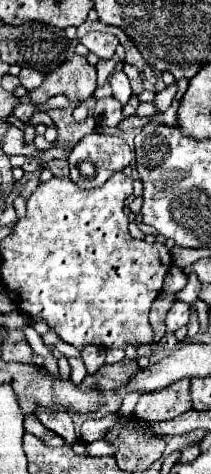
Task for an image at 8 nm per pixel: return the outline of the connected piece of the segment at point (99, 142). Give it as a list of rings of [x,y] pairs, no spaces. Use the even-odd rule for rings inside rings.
[[[91,132],[83,136],[69,154],[69,166],[71,166],[71,180],[81,188],[95,188],[101,186],[111,174],[123,170],[131,162],[131,150],[123,142],[121,136],[109,136],[101,132]],[[87,160],[95,166],[93,178],[83,178],[77,170],[77,166]]]

